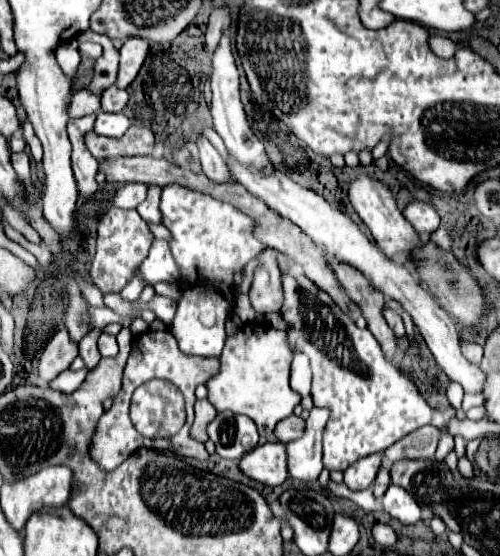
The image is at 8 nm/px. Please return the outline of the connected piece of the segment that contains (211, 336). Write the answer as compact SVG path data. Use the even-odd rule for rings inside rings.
M164 186L160 208L164 212L164 226L172 232L170 250L180 266L180 286L184 288L184 298L178 302L178 314L170 326L170 332L184 354L218 356L226 340L224 322L232 308L232 276L234 272L242 272L246 262L264 250L264 244L254 238L254 222L250 216L232 204L214 200L212 196L196 190L188 190L186 186Z

